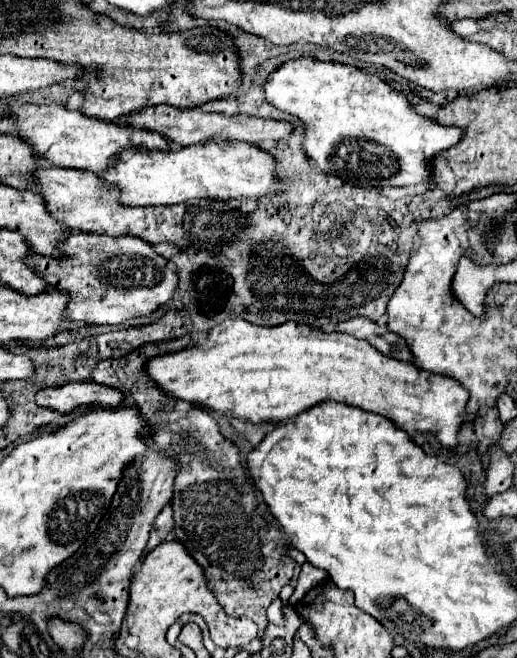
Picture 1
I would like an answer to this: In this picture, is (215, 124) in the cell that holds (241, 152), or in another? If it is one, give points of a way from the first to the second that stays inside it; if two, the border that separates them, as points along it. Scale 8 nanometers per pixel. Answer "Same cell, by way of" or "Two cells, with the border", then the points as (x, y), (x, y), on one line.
Two cells, with the border (174, 147), (187, 147), (197, 145), (200, 143), (205, 143), (209, 140), (238, 140), (241, 142), (248, 142), (254, 145), (261, 145)

